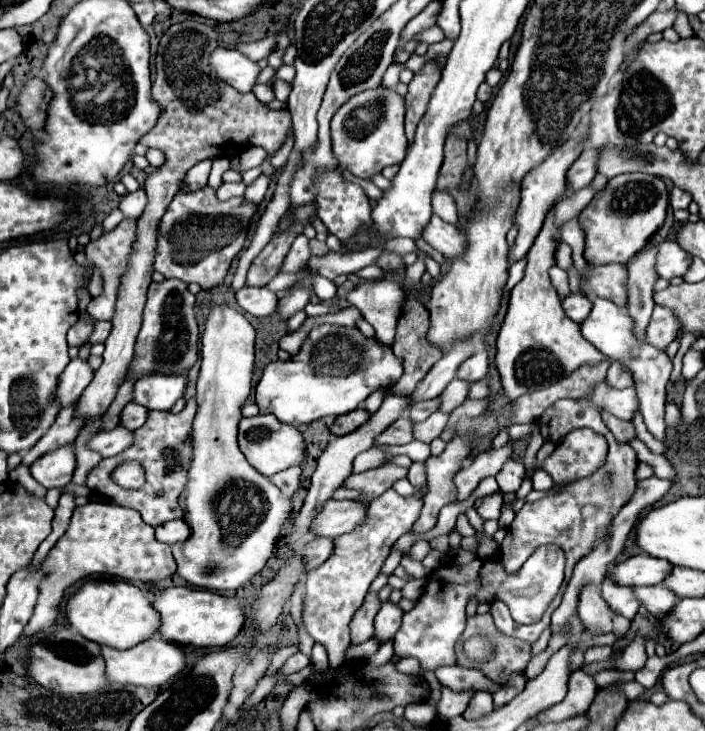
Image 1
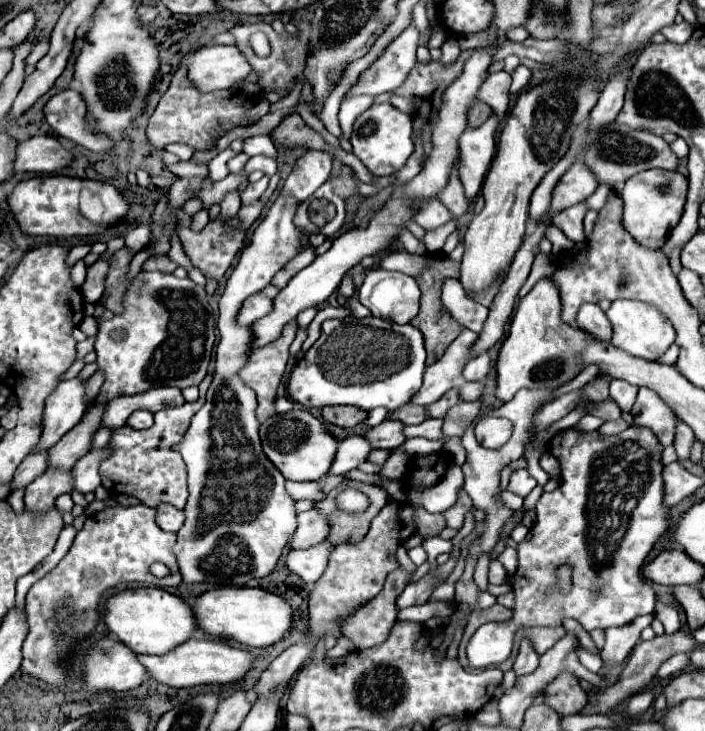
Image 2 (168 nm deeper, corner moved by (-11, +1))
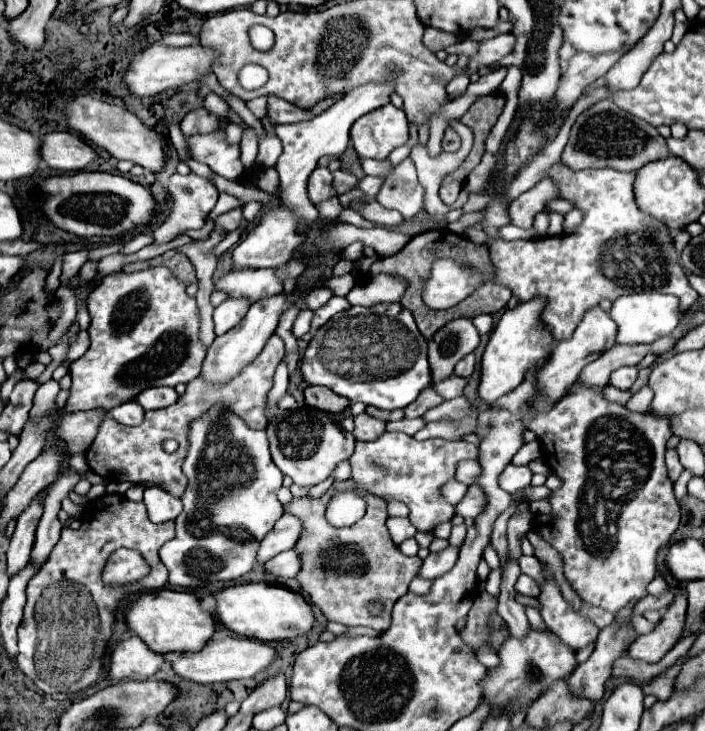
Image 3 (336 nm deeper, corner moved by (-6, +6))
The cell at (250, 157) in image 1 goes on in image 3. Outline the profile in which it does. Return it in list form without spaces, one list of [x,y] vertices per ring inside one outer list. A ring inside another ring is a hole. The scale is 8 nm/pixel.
[[[174,173],[168,181],[168,191],[170,191],[170,197],[172,197],[172,207],[170,207],[170,215],[164,219],[164,223],[158,229],[154,229],[154,243],[156,245],[172,241],[182,231],[202,229],[206,215],[214,209],[216,199],[218,199],[218,189],[216,189],[214,181],[200,177],[196,173],[188,173],[188,175]]]

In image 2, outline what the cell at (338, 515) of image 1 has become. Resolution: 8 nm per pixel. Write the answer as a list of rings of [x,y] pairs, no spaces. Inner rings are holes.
[[[315,510],[301,512],[297,514],[297,530],[289,540],[289,548],[305,550],[325,540],[325,536],[327,536],[327,518]]]

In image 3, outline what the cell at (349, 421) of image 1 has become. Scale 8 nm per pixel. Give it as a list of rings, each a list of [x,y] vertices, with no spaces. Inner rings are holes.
[[[306,387],[304,397],[306,397],[306,405],[328,413],[342,413],[350,407],[350,399],[336,395],[328,387]]]

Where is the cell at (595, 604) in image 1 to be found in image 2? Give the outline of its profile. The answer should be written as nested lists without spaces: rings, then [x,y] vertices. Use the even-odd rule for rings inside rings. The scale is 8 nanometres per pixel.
[[[653,614],[651,616],[643,616],[641,620],[633,620],[627,626],[617,626],[617,628],[607,628],[607,642],[601,650],[601,658],[605,666],[617,666],[621,664],[633,650],[633,646],[639,642],[641,630],[647,628],[653,622]]]

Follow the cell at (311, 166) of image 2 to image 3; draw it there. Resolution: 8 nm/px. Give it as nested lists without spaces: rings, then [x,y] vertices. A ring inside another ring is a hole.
[[[318,165],[312,171],[312,175],[308,179],[308,197],[310,197],[310,201],[314,205],[318,205],[318,203],[322,203],[322,201],[326,201],[326,199],[330,199],[334,195],[330,177],[332,175],[330,175],[328,167],[324,167],[324,165]]]

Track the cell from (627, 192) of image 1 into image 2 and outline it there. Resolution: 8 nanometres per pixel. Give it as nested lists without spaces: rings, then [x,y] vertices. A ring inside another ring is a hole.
[[[659,168],[645,170],[625,182],[621,196],[625,202],[625,212],[623,212],[625,228],[643,246],[661,248],[667,240],[667,234],[679,224],[683,216],[683,206],[687,200],[687,178],[677,170],[659,170]]]

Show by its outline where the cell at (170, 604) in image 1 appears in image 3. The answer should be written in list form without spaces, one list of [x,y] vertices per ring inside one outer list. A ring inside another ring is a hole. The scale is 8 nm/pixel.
[[[242,583],[220,589],[216,595],[216,617],[230,631],[252,637],[258,641],[280,641],[292,639],[306,633],[312,627],[312,607],[304,601],[300,593],[294,593],[286,587],[268,585],[268,583]]]

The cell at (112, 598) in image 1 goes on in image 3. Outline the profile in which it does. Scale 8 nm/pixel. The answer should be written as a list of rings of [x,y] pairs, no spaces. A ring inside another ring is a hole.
[[[170,589],[140,595],[124,609],[124,621],[128,629],[156,653],[200,651],[214,633],[214,617],[200,609],[196,597],[192,593],[178,593]]]

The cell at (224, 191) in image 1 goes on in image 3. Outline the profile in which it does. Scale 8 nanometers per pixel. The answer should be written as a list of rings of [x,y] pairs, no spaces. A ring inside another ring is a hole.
[[[216,225],[214,231],[206,237],[206,239],[198,239],[192,243],[185,244],[178,248],[182,254],[186,255],[192,265],[196,267],[196,277],[198,277],[198,313],[200,313],[200,321],[202,321],[202,329],[200,329],[200,341],[210,347],[214,341],[214,327],[212,327],[212,311],[214,305],[210,303],[210,295],[214,291],[214,283],[212,283],[212,275],[216,271],[216,261],[218,257],[212,253],[212,249],[224,239],[226,229]]]

